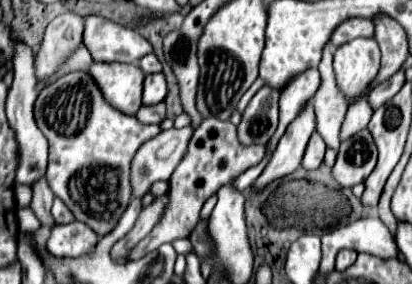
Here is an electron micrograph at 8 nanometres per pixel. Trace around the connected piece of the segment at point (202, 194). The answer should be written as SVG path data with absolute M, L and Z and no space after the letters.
M203 119L203 123L195 129L189 141L189 149L185 157L181 159L181 163L177 165L177 169L169 179L165 215L161 215L157 227L153 227L153 231L143 241L139 241L139 245L131 251L133 255L129 255L129 259L139 259L155 251L163 243L189 237L199 221L199 211L203 203L211 195L215 195L225 183L231 183L249 167L259 165L265 159L265 155L267 155L267 145L243 147L237 139L237 127L233 123L221 119Z

